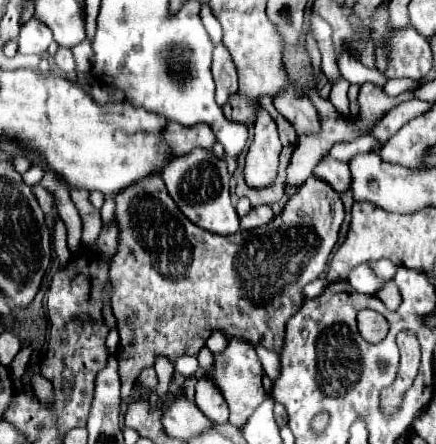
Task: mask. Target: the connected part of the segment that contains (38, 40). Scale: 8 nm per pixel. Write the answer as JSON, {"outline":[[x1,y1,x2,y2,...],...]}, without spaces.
{"outline":[[32,17,28,23,22,25,20,37,18,37,18,53,22,55,44,55,48,45,52,43,52,33,50,29]]}

